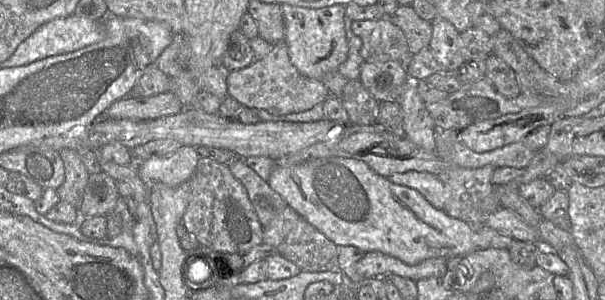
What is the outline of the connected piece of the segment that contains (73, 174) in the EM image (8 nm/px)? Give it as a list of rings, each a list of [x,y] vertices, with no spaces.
[[[62,149],[59,151],[59,155],[64,164],[65,176],[56,192],[59,200],[70,203],[78,210],[90,174],[76,150]]]

